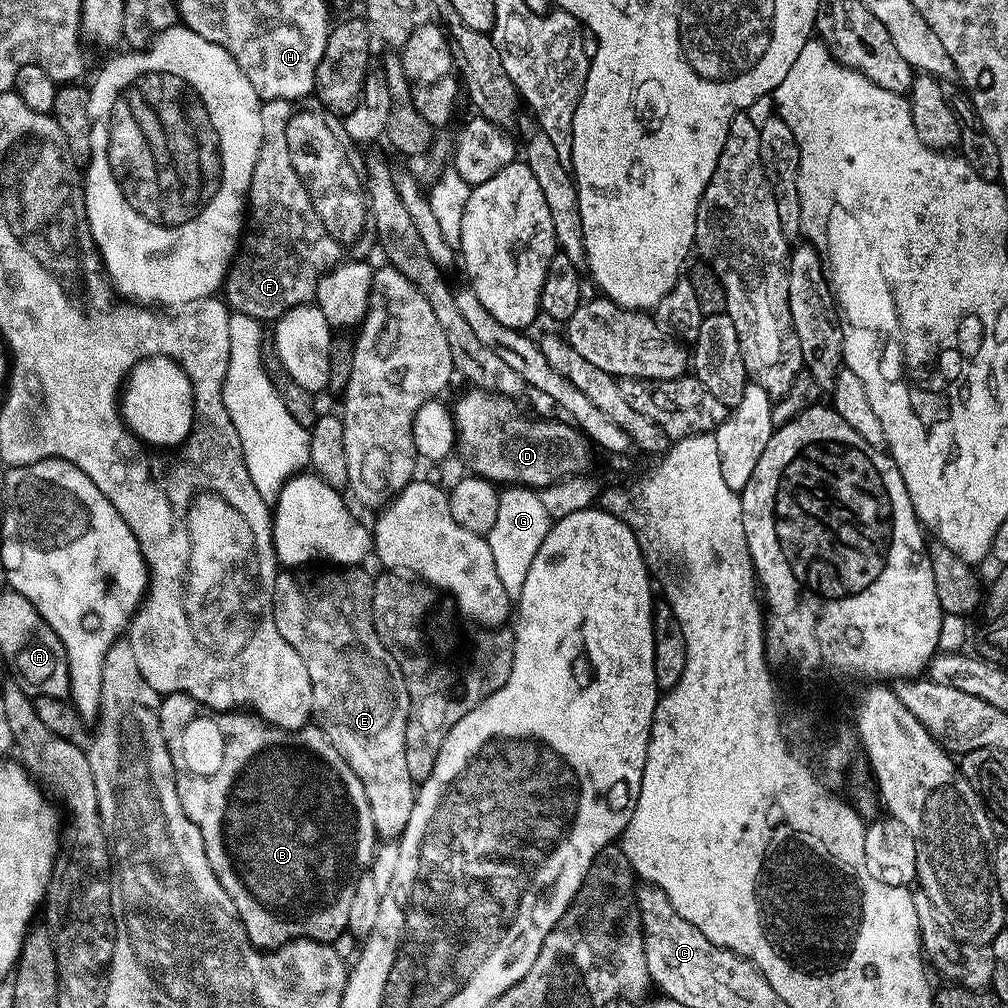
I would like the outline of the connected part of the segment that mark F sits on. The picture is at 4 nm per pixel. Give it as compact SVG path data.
M265 100L260 105L262 114L262 146L254 166L252 181L248 187L246 201L246 231L242 236L242 247L234 257L222 285L222 296L232 312L241 312L261 322L275 321L286 310L297 308L299 304L309 303L315 297L316 283L329 268L341 263L338 248L324 236L310 202L296 184L294 172L288 162L286 142L284 142L284 118L290 114L294 100Z

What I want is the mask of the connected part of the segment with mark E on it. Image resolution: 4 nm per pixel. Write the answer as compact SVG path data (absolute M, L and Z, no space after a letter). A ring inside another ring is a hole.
M344 566L339 570L320 570L324 572L312 572L316 570L280 570L276 573L274 582L274 594L272 595L272 613L274 622L278 626L278 634L298 650L298 658L306 662L306 674L310 674L312 683L312 716L315 727L320 728L326 734L326 738L342 754L342 758L358 774L362 786L366 790L366 798L370 798L370 814L374 814L374 826L377 837L393 836L399 838L404 835L406 822L410 822L410 810L416 801L417 789L414 781L410 778L410 770L406 770L406 738L410 735L410 713L412 710L412 698L408 695L408 687L404 681L402 670L398 662L387 653L386 648L379 641L379 636L375 632L375 622L372 618L372 592L373 577L367 571L356 566Z

